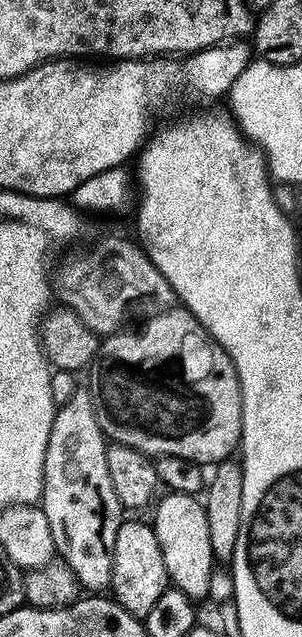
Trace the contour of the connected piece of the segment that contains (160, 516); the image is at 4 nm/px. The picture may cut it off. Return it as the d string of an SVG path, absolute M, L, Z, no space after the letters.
M167 491L164 494L163 498L160 496L154 502L155 521L153 520L152 529L165 562L167 578L174 585L174 588L182 591L192 602L200 603L211 589L213 567L215 567L214 553L212 545L209 543L209 523L205 519L203 503L198 496L190 493L173 493Z

